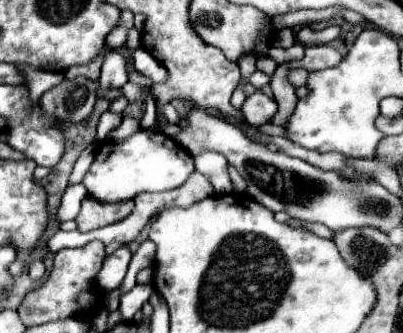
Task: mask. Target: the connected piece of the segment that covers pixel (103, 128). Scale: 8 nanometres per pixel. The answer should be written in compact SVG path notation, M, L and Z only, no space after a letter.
M109 110L105 111L97 125L96 141L105 140L109 132L119 126L122 117L122 114L115 114Z

